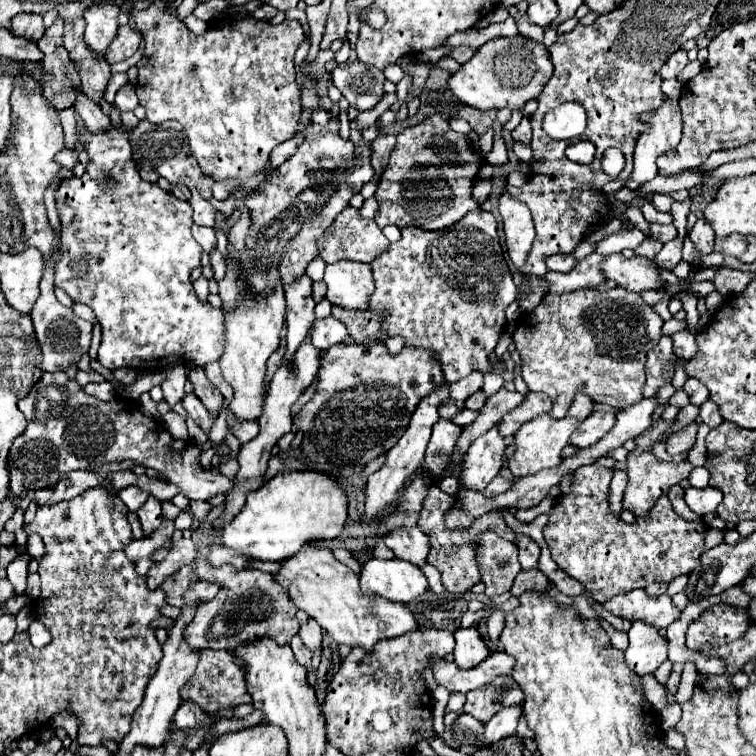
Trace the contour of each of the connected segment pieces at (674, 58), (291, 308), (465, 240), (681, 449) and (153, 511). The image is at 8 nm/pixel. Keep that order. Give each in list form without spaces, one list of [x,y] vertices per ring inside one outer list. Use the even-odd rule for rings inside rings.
[[[679,49],[677,53],[673,53],[669,59],[667,59],[667,63],[661,67],[661,77],[663,79],[673,79],[673,77],[677,77],[679,73],[681,73],[681,69],[687,65],[687,53],[683,51],[683,49]]]
[[[301,275],[299,279],[295,279],[293,283],[285,283],[283,291],[285,291],[285,299],[287,299],[287,353],[291,355],[291,351],[295,351],[295,347],[299,347],[299,343],[303,343],[303,339],[307,337],[307,331],[311,329],[313,321],[315,321],[315,301],[311,297],[311,285],[313,281],[305,275]]]
[[[479,209],[455,223],[455,227],[445,227],[443,231],[405,227],[401,233],[401,239],[391,243],[389,249],[383,255],[377,255],[371,263],[375,291],[369,295],[367,309],[383,317],[381,329],[387,331],[387,337],[399,335],[405,339],[405,347],[431,351],[441,363],[443,375],[449,383],[467,377],[475,369],[483,373],[489,371],[489,355],[505,327],[505,309],[517,299],[517,287],[499,245],[495,217],[489,211]]]
[[[691,423],[687,425],[685,429],[681,429],[679,433],[673,433],[667,441],[665,441],[665,447],[667,447],[667,453],[671,455],[681,455],[681,453],[687,453],[693,449],[697,441],[697,425]]]
[[[149,497],[145,501],[145,505],[139,509],[139,521],[143,525],[143,531],[145,535],[149,535],[151,531],[155,531],[155,527],[159,527],[159,523],[163,521],[163,515],[161,515],[161,503],[155,499],[155,497]]]

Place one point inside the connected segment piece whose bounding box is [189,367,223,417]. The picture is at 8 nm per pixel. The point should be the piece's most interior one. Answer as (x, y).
(208, 395)

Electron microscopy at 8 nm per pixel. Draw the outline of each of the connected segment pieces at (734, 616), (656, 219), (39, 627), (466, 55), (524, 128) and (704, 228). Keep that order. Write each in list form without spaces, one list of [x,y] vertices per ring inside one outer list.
[[[725,603],[711,605],[701,617],[691,621],[687,629],[687,647],[699,651],[703,643],[723,645],[739,639],[751,625],[745,609],[731,607]]]
[[[641,197],[635,198],[631,202],[626,202],[625,205],[639,207],[643,213],[643,216],[649,223],[670,224],[673,221],[670,212],[657,211],[651,201],[646,201]]]
[[[34,620],[31,625],[29,625],[29,635],[31,635],[31,643],[33,643],[33,647],[45,647],[45,645],[49,645],[49,641],[51,641],[51,633],[47,631],[47,627],[43,625],[43,623],[39,623],[38,620]]]
[[[461,45],[461,47],[455,47],[449,55],[463,65],[463,63],[467,63],[467,61],[475,55],[475,51],[477,51],[477,49],[471,49],[471,47],[463,47],[463,45]]]
[[[523,117],[521,123],[515,127],[515,131],[513,131],[511,135],[513,135],[513,139],[515,139],[517,143],[521,143],[521,145],[530,145],[532,140],[532,130],[529,119]]]
[[[699,217],[697,223],[693,225],[689,239],[697,245],[697,251],[701,253],[711,253],[713,251],[713,241],[715,241],[715,233],[711,229],[711,223],[705,217]]]

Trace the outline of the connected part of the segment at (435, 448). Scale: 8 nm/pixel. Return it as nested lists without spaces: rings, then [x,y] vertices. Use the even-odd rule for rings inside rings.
[[[439,419],[435,423],[433,435],[429,439],[427,453],[425,453],[425,465],[427,465],[429,473],[435,479],[441,479],[443,471],[447,469],[447,465],[451,461],[453,447],[455,447],[459,435],[461,435],[461,427],[459,425],[451,423],[451,421],[443,421],[443,419]]]

